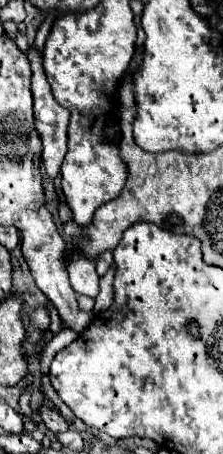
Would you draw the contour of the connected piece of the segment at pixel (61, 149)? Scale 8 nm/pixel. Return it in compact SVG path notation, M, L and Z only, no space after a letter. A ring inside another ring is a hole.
M29 45L27 49L27 59L31 63L31 91L33 91L33 117L35 117L35 129L41 135L43 141L43 167L47 177L53 181L59 175L63 157L67 153L67 125L69 125L69 111L63 109L59 103L55 103L53 95L51 95L51 85L47 83L45 71L43 71L43 61L41 61L41 53L35 45Z

